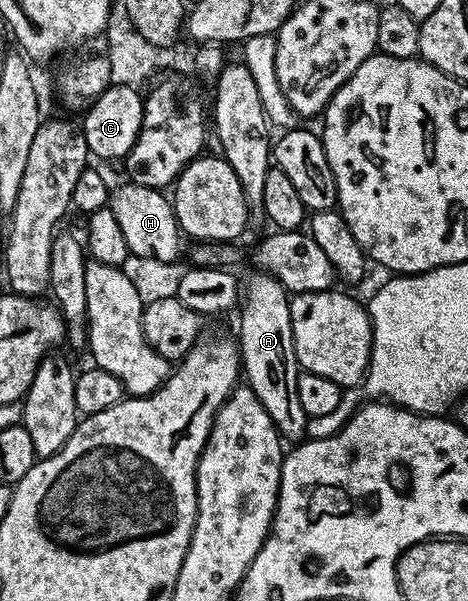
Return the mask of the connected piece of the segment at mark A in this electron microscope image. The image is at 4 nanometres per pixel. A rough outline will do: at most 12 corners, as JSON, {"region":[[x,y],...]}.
{"region":[[243,284],[238,346],[247,387],[281,440],[307,436],[290,295]]}

